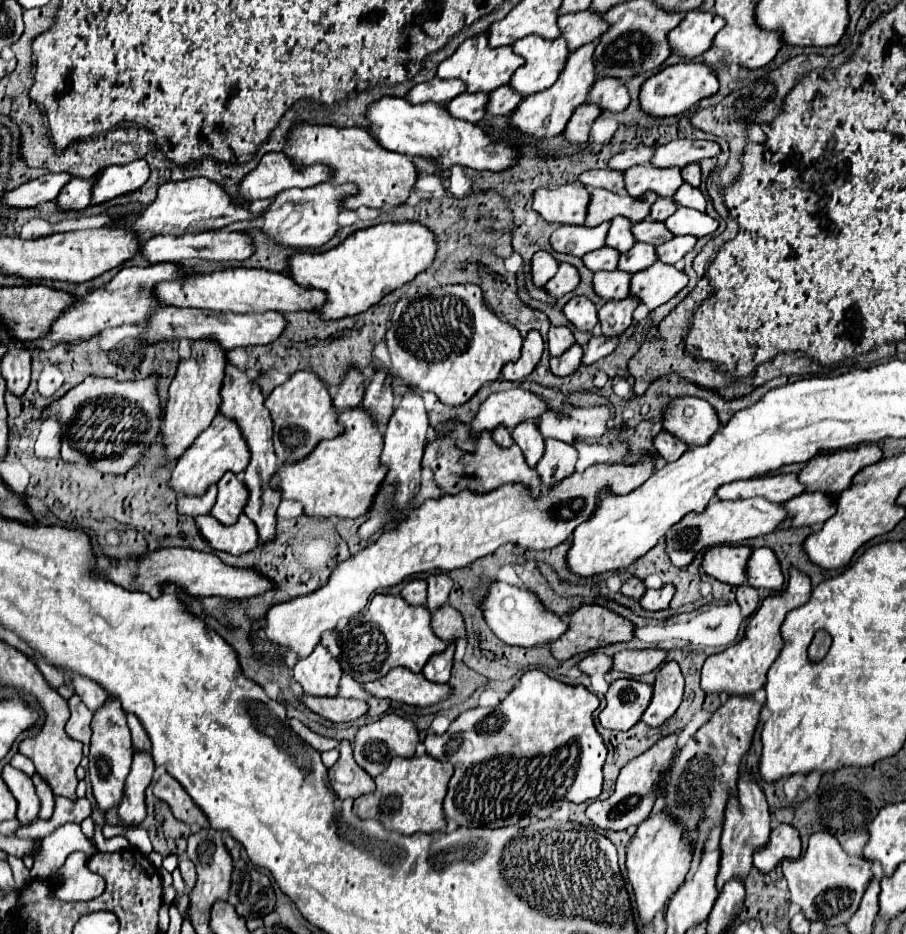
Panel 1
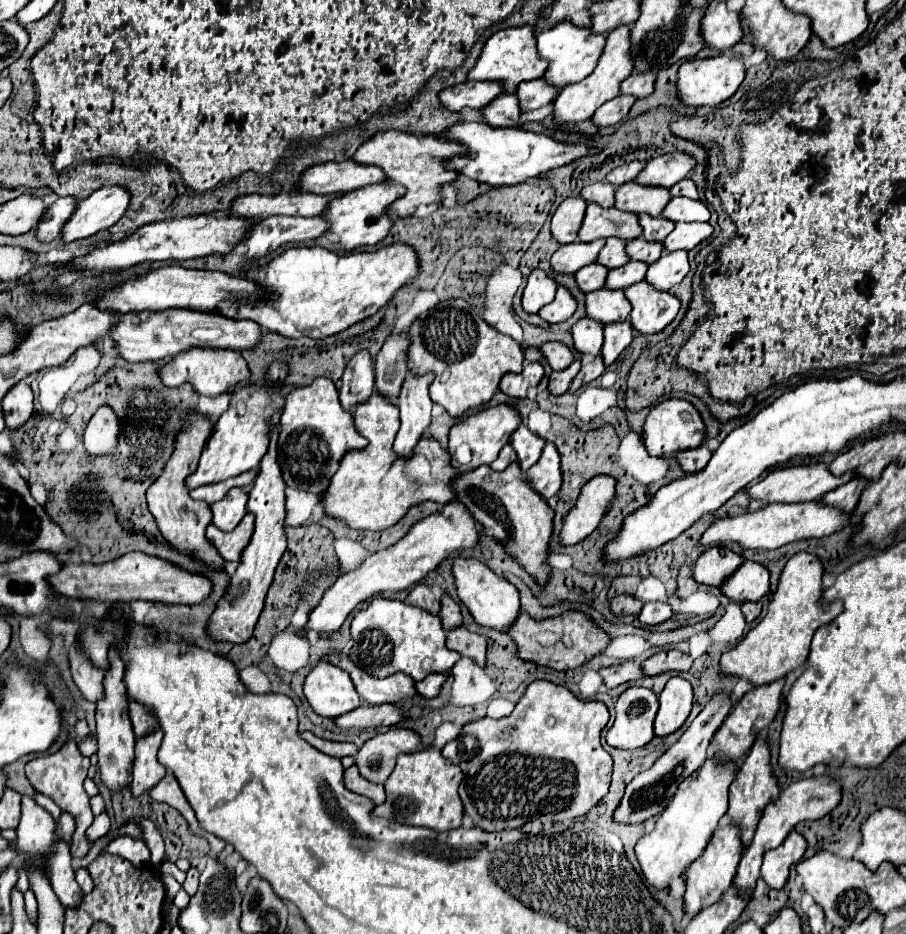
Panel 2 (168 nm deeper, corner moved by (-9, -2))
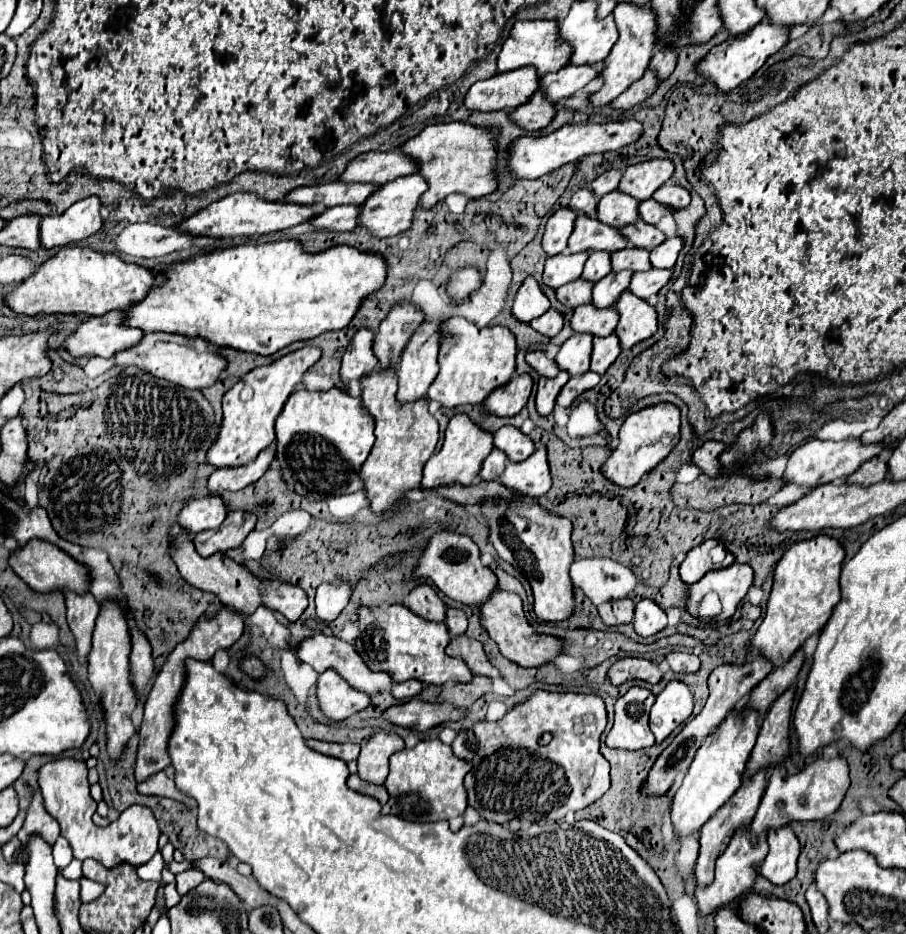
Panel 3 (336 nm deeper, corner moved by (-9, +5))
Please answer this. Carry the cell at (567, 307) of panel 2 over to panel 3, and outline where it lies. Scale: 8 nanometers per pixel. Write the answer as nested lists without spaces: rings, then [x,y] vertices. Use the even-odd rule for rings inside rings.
[[[549,309],[549,311],[543,313],[539,319],[535,319],[531,325],[533,325],[535,331],[539,331],[539,333],[543,333],[543,335],[547,335],[547,337],[553,337],[553,335],[557,335],[557,333],[561,331],[563,321],[565,321],[565,317],[563,317],[561,311]]]

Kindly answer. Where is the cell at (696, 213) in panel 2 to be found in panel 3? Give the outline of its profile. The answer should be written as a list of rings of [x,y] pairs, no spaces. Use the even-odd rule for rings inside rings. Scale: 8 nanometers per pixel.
[[[653,197],[639,203],[639,217],[641,217],[645,223],[657,225],[657,221],[659,221],[663,215],[667,215],[667,213],[675,213],[675,209],[663,209],[663,205],[659,205],[659,201],[655,201]]]

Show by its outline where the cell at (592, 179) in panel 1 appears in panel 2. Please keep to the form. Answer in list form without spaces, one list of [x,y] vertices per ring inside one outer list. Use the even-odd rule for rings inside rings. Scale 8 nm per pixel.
[[[595,182],[581,190],[581,198],[585,202],[595,202],[601,208],[611,208],[611,204],[615,200],[613,194],[615,194],[615,188],[611,188],[611,184],[607,184],[607,182]]]

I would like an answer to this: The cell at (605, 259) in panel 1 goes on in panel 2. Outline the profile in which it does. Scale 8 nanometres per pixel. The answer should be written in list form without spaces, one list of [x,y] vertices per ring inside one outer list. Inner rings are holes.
[[[595,262],[589,264],[587,268],[581,268],[575,274],[575,282],[577,282],[579,290],[585,292],[585,294],[603,288],[605,278],[607,278],[607,268],[599,268],[599,264],[595,264]]]

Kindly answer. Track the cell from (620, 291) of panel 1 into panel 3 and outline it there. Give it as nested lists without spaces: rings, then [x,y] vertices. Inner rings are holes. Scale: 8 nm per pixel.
[[[579,305],[571,317],[571,327],[577,333],[593,333],[593,335],[609,335],[615,331],[615,325],[619,321],[619,311],[615,305],[607,309],[595,309],[595,305]]]

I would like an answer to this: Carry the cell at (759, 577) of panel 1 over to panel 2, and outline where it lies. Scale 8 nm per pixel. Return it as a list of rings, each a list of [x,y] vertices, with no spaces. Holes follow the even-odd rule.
[[[743,562],[737,572],[723,580],[719,590],[731,602],[757,602],[769,590],[769,572],[757,562]]]

